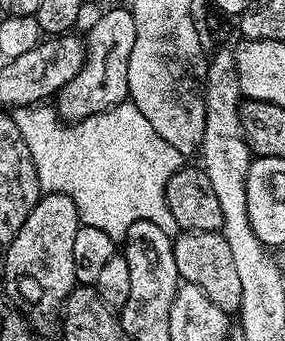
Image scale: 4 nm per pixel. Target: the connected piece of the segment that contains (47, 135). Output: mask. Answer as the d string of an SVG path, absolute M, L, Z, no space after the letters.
M130 100L120 102L101 114L83 118L81 122L67 124L62 120L47 130L44 127L44 114L39 105L23 107L18 118L21 123L28 122L28 126L20 126L22 140L26 140L26 148L30 148L30 156L34 156L34 168L38 172L41 191L49 194L68 194L74 200L74 208L78 208L80 221L90 228L99 228L101 232L112 234L112 225L116 222L116 209L120 202L124 202L133 194L134 197L124 206L124 218L116 222L118 231L124 232L128 226L136 221L152 221L164 230L168 230L172 222L172 213L164 199L164 189L168 186L170 176L177 174L182 168L182 155L178 148L170 148L158 132L150 125L150 120L138 112L138 108Z

